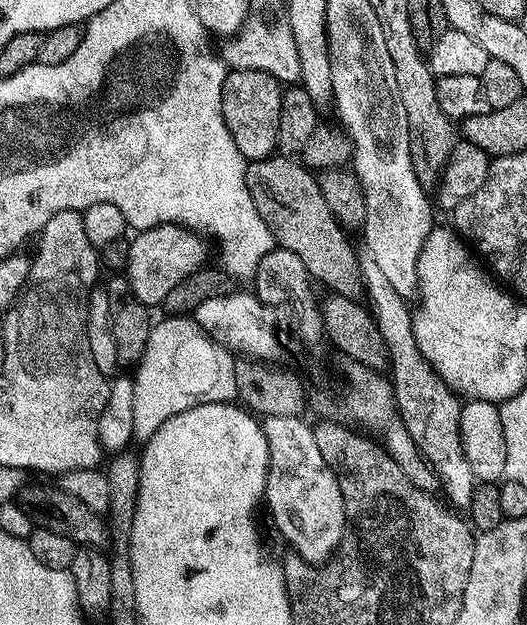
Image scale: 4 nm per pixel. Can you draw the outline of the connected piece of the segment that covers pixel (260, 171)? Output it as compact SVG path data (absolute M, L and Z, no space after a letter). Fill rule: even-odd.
M288 155L249 161L244 174L254 207L258 207L258 215L262 215L272 232L273 242L279 248L294 251L294 255L302 259L302 267L306 267L309 277L319 284L321 281L325 290L342 295L348 301L363 302L366 290L361 258L356 258L356 249L348 242L349 234L334 219L326 199L322 199L317 174Z

